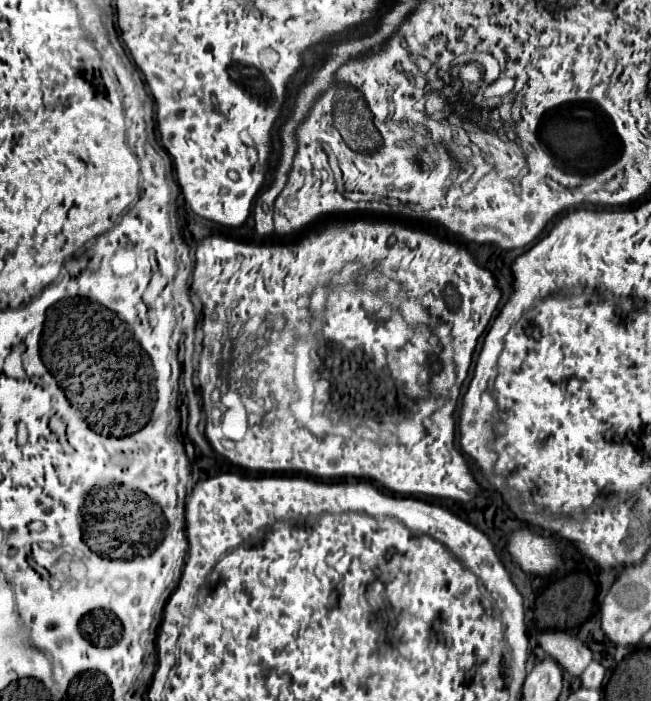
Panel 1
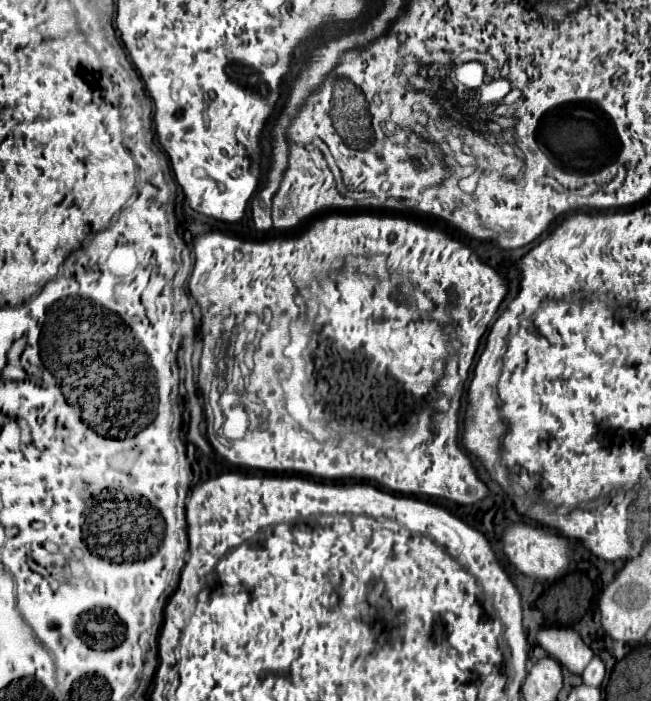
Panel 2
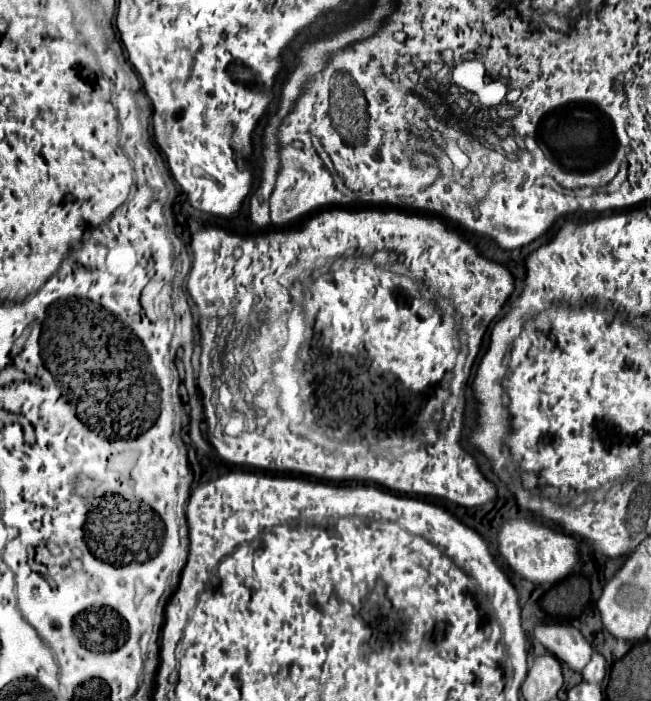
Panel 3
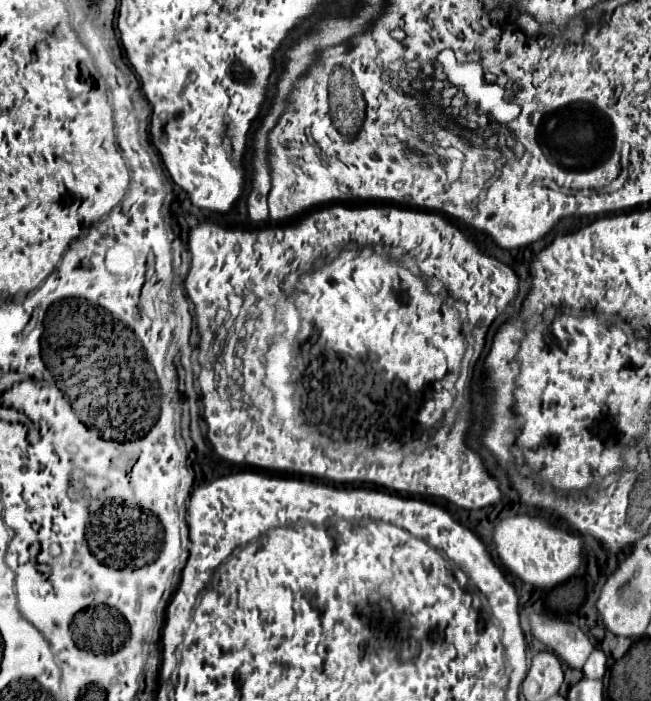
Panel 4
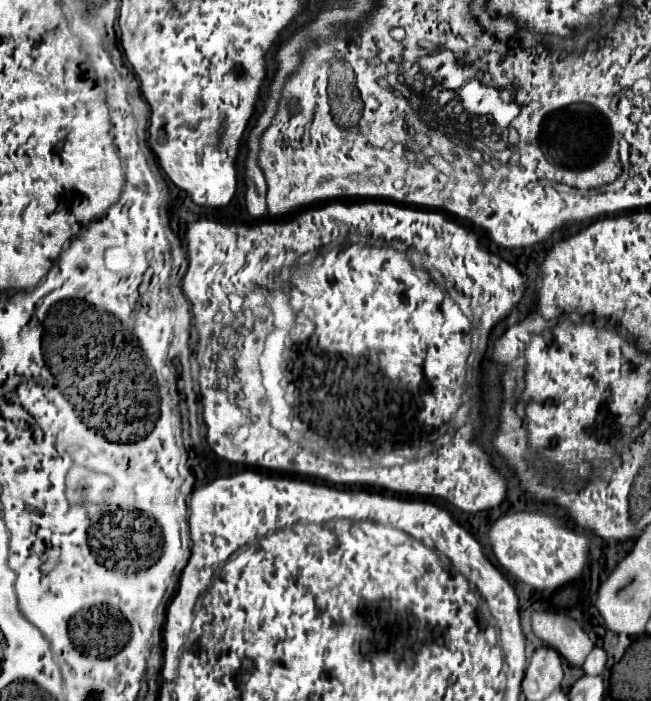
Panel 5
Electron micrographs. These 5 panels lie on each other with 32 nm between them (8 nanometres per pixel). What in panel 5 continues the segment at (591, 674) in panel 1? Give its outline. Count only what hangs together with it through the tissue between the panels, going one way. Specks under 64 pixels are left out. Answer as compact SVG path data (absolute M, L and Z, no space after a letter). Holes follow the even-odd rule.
M594 646L592 652L588 654L588 658L584 660L582 668L586 674L602 674L604 664L606 664L606 652L600 646Z

